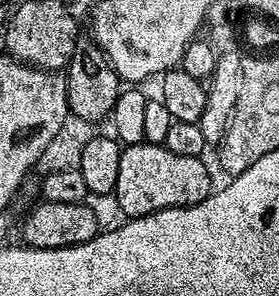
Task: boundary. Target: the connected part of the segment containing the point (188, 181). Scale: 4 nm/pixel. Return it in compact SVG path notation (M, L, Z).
M126 145L121 150L119 179L113 188L117 205L126 213L126 218L132 219L151 215L155 211L186 209L203 203L215 189L205 163L200 157L174 155L164 145Z

